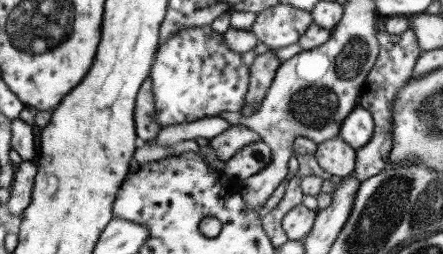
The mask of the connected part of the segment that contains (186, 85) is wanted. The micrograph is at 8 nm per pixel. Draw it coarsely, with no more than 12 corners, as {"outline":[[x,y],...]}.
{"outline":[[208,24],[160,42],[164,129],[242,111],[250,69]]}

